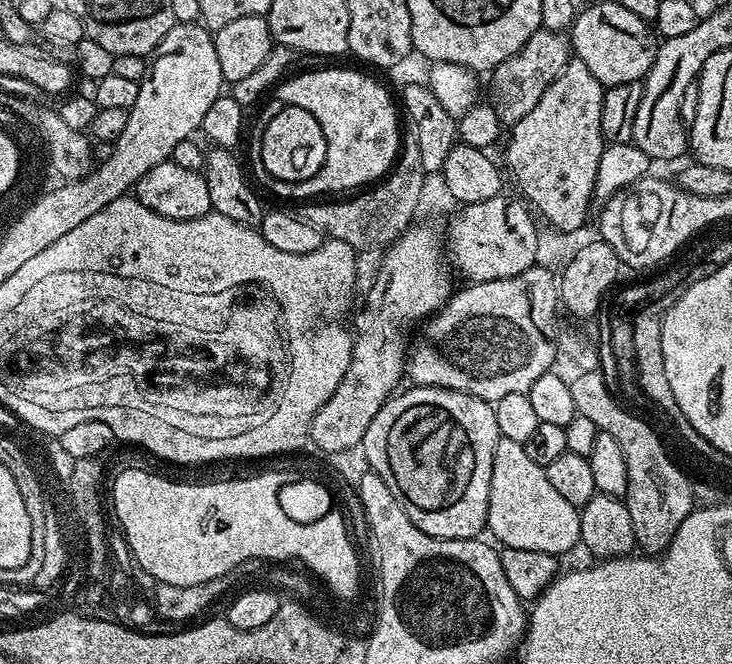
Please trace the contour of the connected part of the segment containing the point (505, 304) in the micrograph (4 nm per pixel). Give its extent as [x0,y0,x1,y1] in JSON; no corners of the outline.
[406,266,558,402]

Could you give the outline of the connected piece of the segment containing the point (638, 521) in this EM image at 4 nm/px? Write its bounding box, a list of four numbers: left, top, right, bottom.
[570,370,697,554]

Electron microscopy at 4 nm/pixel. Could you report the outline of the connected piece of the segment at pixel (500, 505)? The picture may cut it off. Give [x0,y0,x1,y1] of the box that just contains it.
[487,436,580,558]

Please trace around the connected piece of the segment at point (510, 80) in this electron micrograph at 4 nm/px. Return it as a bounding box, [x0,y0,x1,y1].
[486,27,572,126]

